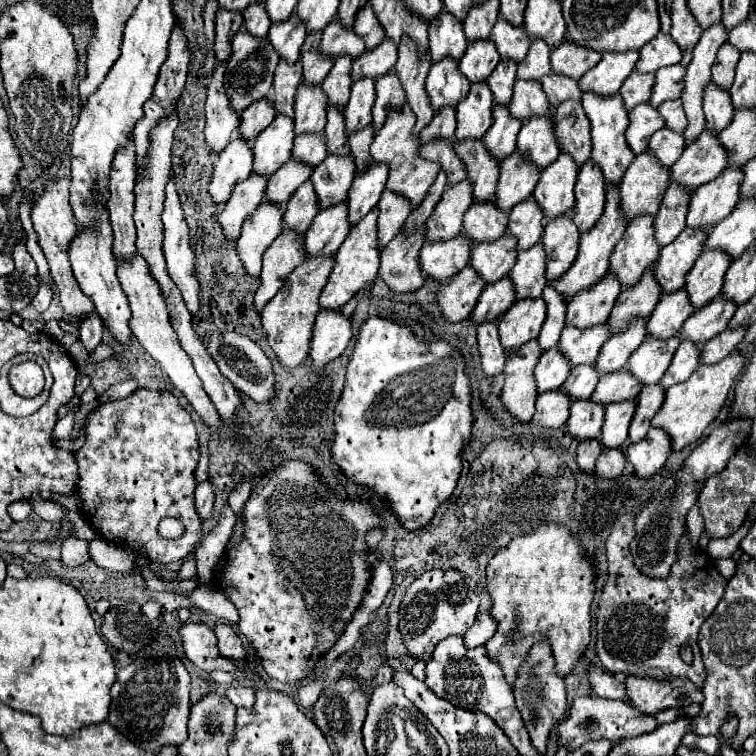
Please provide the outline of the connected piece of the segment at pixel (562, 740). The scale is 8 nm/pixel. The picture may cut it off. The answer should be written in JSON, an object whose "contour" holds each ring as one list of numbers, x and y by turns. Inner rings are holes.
{"contour":[[580,696,572,702,566,718,556,726,556,744,566,746,568,752,574,752,588,740,622,740,638,734,646,734,654,730,658,722,654,718,646,718,646,714,638,714,632,706,620,700,608,700,608,698,598,698,598,696]]}

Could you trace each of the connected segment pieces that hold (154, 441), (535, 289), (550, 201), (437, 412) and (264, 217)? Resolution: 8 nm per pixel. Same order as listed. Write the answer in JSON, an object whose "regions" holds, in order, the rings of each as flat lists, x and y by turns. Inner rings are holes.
{"regions":[[[138,388,134,394,130,394,128,398,122,398,122,400,112,400,112,402,104,402,100,404,98,408,94,408,88,418,86,418,86,426,84,426,84,432,86,432,86,442,82,448,78,448,74,452,76,456,76,464,78,464,78,484,76,484,76,496,80,498,82,502,82,516,86,518,86,522,110,544,122,544,126,548,142,548,148,556,148,560,152,564,168,564,168,562,176,562,176,560,182,560,186,558,190,552,194,552,196,544,200,542,202,538,202,518,198,516,196,508,194,508,194,488,196,488,196,478,194,478,194,472,198,468,198,436,196,436,196,428,194,428,194,422,190,418,190,414,180,406,180,402,170,394,170,392,160,392,160,390,148,390,148,388],[164,516,180,516,180,522,184,524,184,534,178,538,178,540,168,540,168,538,162,538,158,534,158,524]],[[542,242,518,252,518,260,510,270,516,286,516,298,538,298,546,286,546,252]],[[562,152,550,166,540,172,534,198,544,210,546,218,558,218,574,208,574,184,578,170,580,168,572,156]],[[372,316,366,320,366,324,360,330,354,354,348,362,348,372,346,372,346,384,344,384,344,392,342,398,336,406,336,414,334,414,334,430,336,430,336,438,334,438,334,446,332,446,332,458,336,460,336,464,342,468,342,472,354,480,356,484,364,484,368,488,374,488,378,494,387,500,393,512,400,518,402,526,406,530,418,530,424,528,432,516,434,510,452,496,452,490,456,488,456,482,460,478,460,470,462,470,462,448,470,442,470,430,472,430,472,392,470,392,470,380,464,372,466,364,460,352,456,352,456,348,440,338,432,338,432,340,418,340,416,334,412,334,406,326,388,320,388,318,380,318,380,316]],[[262,202,254,214,244,220,242,234,238,238,238,254,250,276,258,276,262,270,262,256,266,248,282,230,282,206,276,202]]]}

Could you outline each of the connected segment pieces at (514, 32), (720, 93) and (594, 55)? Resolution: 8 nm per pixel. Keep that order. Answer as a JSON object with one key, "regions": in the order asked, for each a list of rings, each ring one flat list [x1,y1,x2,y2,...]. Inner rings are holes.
{"regions":[[[502,16,494,24,490,38,494,40,500,56,512,58,514,62,522,62,522,58,526,56,526,52,530,48,530,42,532,42,528,32,524,30,524,26,514,26,508,20,504,20]],[[710,82,710,86,704,88,702,108,704,108,706,122,708,122,708,130,712,130,714,134,720,134,734,116,730,94,722,90,720,86,716,86,714,82]],[[562,42,560,46,552,48,552,70,556,74,570,76,574,80,580,80,584,72,594,68,602,54,584,46,578,46,574,42]]]}

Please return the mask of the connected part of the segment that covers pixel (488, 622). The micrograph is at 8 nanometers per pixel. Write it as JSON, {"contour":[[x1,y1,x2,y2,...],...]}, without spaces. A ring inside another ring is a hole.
{"contour":[[480,612,480,614,476,616,476,622,474,622,474,624,470,626,470,630,466,632,464,642,466,642,466,646,476,648,476,646,486,644,488,638,494,636,494,632,496,632,496,620,494,620,494,616,492,616,490,612,484,612,484,614]]}

